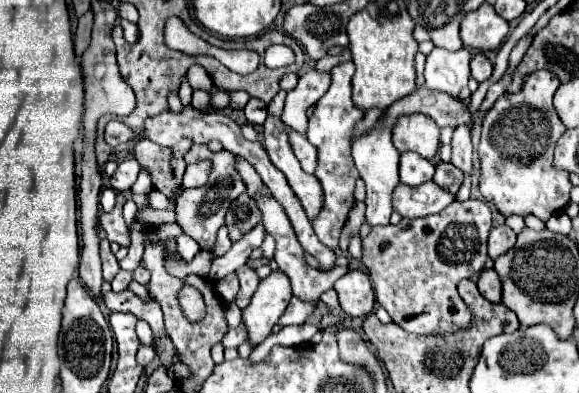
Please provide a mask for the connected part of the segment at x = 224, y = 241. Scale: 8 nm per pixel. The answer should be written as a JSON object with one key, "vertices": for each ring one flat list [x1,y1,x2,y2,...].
{"vertices":[[222,225,220,231,218,231,218,239,216,239,216,247,214,247,212,255,214,255,214,257,224,255,224,253,230,249,230,245,232,245,232,241,228,239,228,229,226,225]]}

